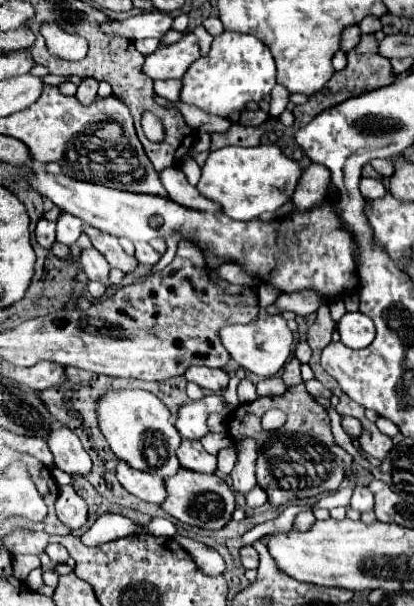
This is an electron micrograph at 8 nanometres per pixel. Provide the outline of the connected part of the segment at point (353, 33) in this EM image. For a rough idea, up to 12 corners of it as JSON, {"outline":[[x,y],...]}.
{"outline":[[357,26],[343,30],[341,50],[349,52],[359,42],[361,30]]}

